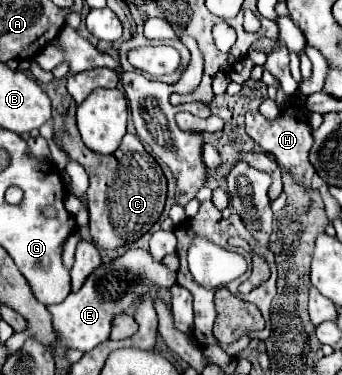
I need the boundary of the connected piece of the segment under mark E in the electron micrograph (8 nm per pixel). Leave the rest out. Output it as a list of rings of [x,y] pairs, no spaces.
[[[131,244],[123,256],[103,262],[99,268],[95,268],[77,292],[71,292],[63,302],[47,308],[53,316],[53,328],[59,334],[59,342],[69,350],[89,352],[109,338],[111,324],[117,314],[131,312],[137,300],[141,300],[145,294],[159,288],[171,288],[173,284],[175,272],[157,262],[145,248]]]

